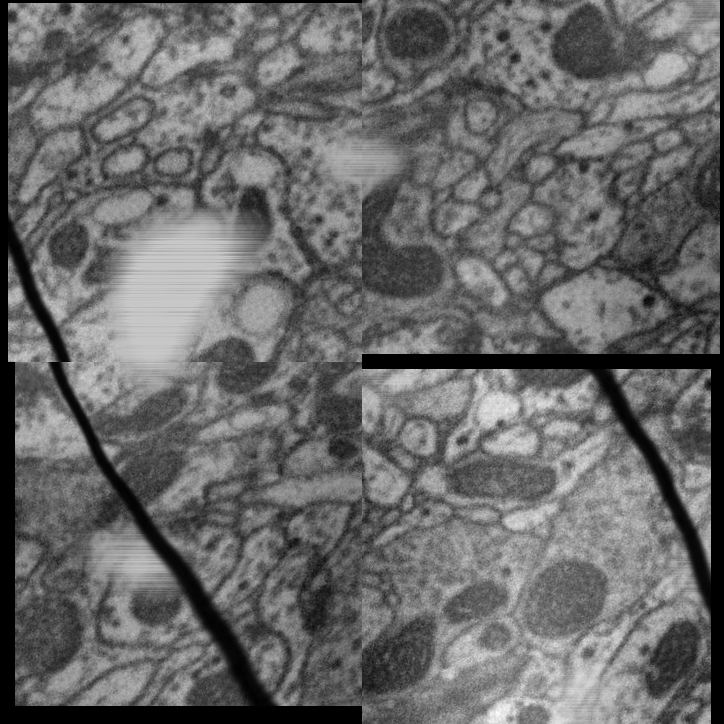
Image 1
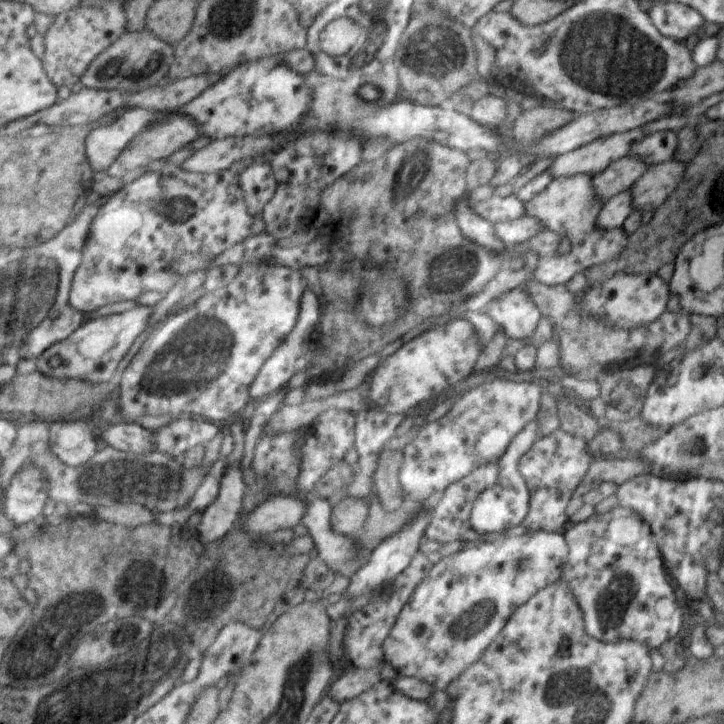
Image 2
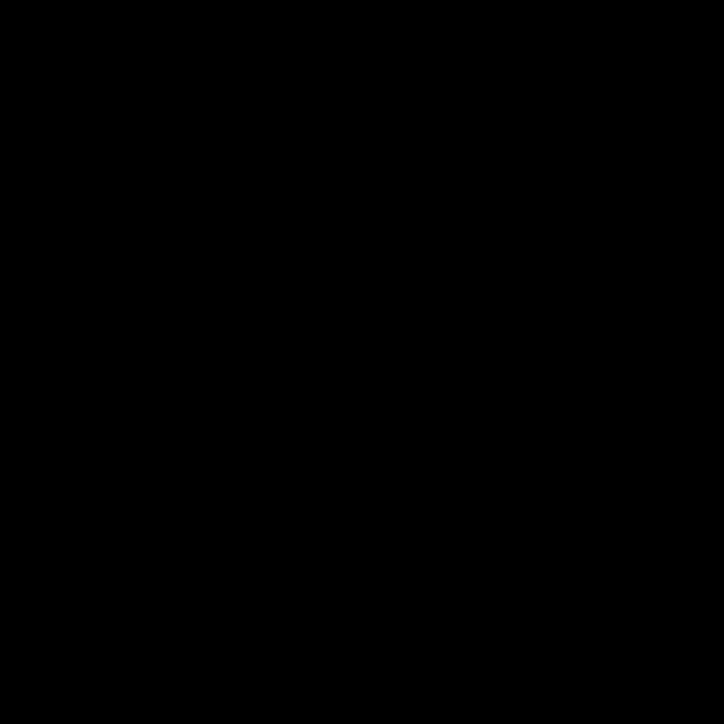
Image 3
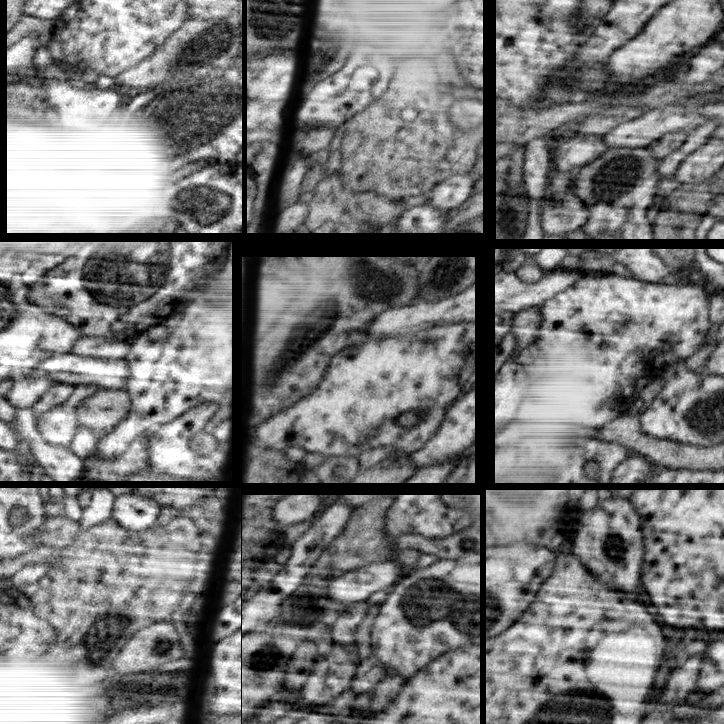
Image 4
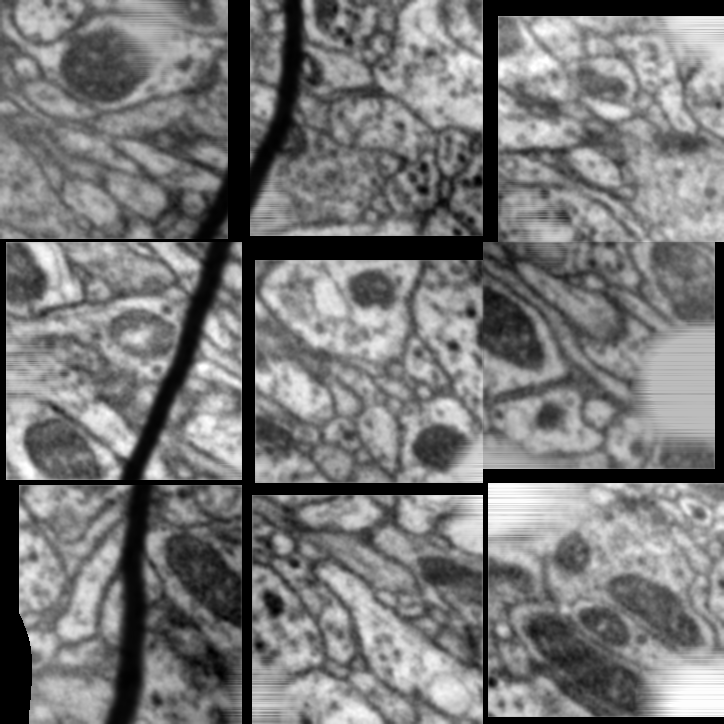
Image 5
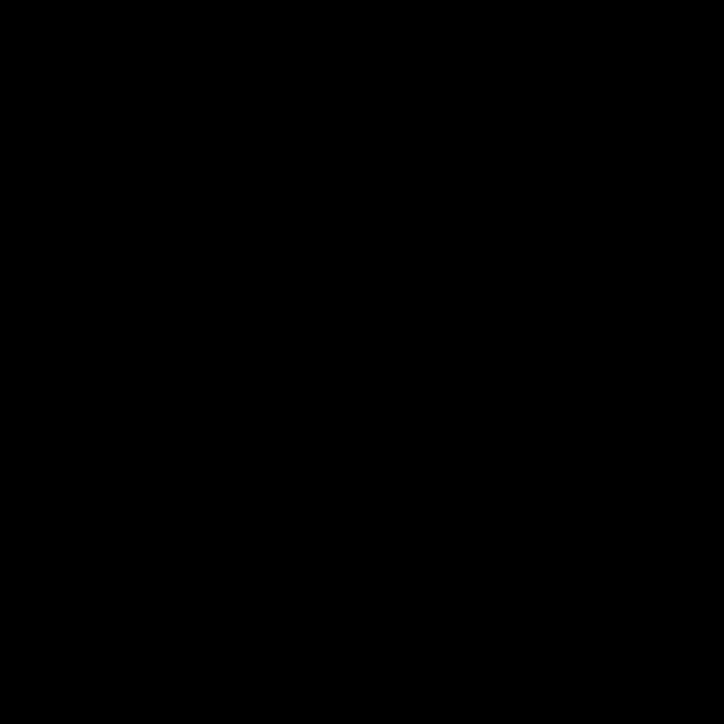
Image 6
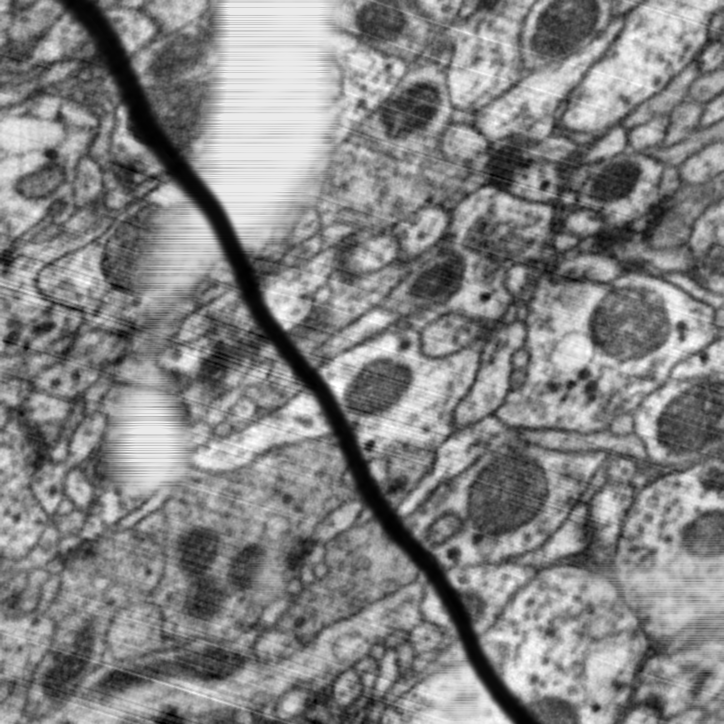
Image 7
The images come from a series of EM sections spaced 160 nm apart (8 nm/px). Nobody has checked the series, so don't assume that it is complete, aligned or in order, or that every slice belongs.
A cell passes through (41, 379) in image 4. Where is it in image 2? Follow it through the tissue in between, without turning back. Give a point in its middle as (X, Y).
(97, 352)

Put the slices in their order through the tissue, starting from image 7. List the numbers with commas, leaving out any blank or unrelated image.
7, 4, 1, 2, 5

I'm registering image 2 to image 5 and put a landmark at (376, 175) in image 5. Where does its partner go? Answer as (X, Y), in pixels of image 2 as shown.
(332, 187)

